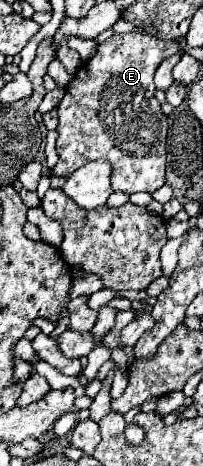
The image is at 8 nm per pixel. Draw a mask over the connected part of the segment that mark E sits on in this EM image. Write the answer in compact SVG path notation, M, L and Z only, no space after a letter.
M134 30L128 34L114 34L102 44L98 44L98 50L94 58L90 58L86 64L82 64L76 72L76 78L66 88L66 94L58 106L58 164L54 166L52 174L56 176L68 176L86 162L92 160L108 160L112 164L112 188L116 192L154 192L158 190L164 180L166 170L166 132L168 122L166 116L160 110L158 100L154 98L154 82L152 76L156 68L162 64L164 58L180 52L180 42L176 40L158 40L152 34Z

